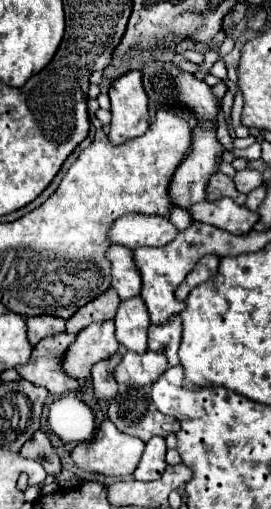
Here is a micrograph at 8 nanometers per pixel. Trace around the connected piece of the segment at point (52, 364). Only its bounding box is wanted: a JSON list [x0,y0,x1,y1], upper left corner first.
[16,332,78,396]

